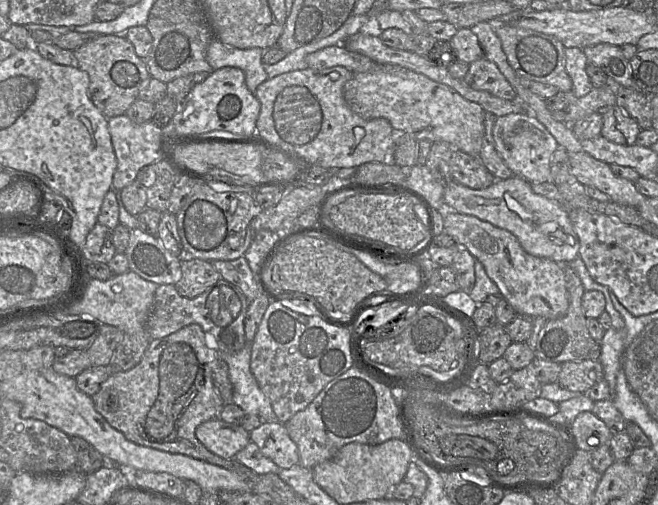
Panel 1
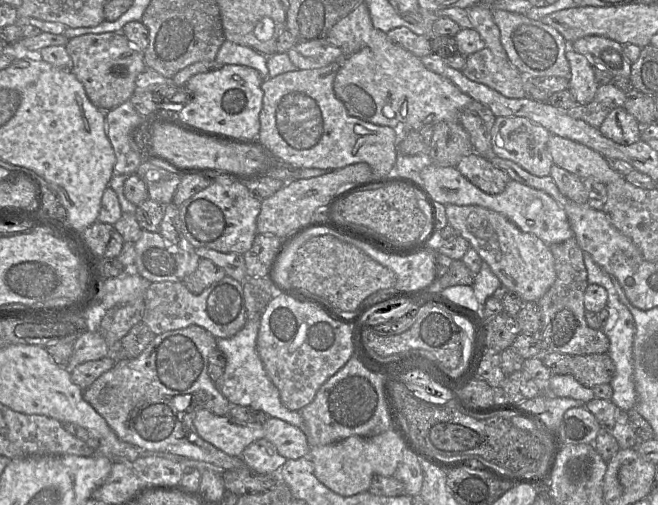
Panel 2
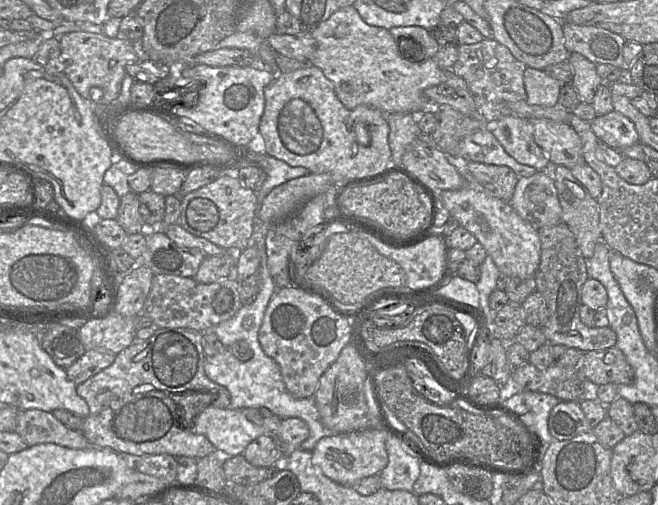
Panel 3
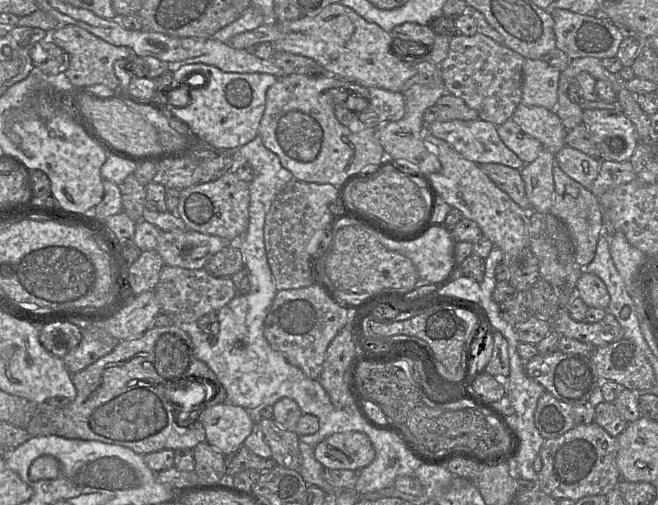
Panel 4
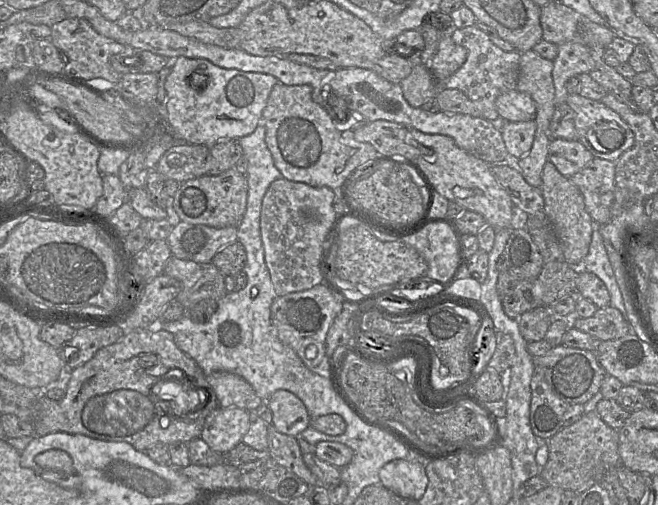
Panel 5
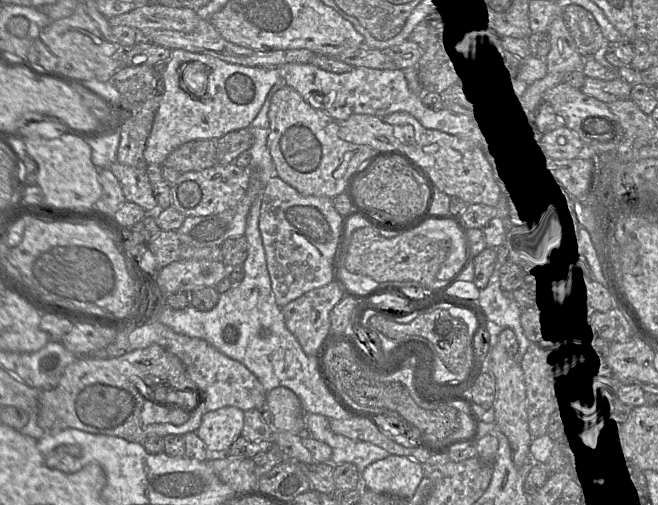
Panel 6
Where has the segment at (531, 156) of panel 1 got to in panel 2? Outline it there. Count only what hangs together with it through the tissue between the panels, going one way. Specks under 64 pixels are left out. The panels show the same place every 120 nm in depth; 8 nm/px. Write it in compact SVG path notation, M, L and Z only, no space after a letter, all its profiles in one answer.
M496 117L492 128L491 145L495 155L511 160L537 177L550 176L553 162L547 143L551 133L539 124L524 117Z

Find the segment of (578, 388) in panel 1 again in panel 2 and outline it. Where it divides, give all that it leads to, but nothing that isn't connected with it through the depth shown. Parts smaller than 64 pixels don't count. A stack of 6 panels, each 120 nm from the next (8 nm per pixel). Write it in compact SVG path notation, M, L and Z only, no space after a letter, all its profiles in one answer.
M608 353L572 356L571 375L583 386L610 384L616 368Z

